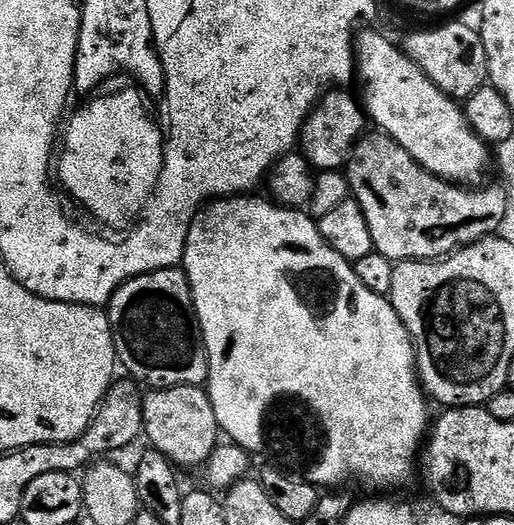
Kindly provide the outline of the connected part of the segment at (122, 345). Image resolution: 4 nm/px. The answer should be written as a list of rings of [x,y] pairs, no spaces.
[[[183,267],[154,270],[126,281],[108,299],[106,311],[112,327],[112,337],[114,338],[119,367],[123,371],[125,368],[129,372],[125,373],[137,385],[148,390],[207,385],[208,351],[204,345],[204,337],[200,334],[200,324],[196,320],[192,288],[188,284],[188,276],[184,273]]]

